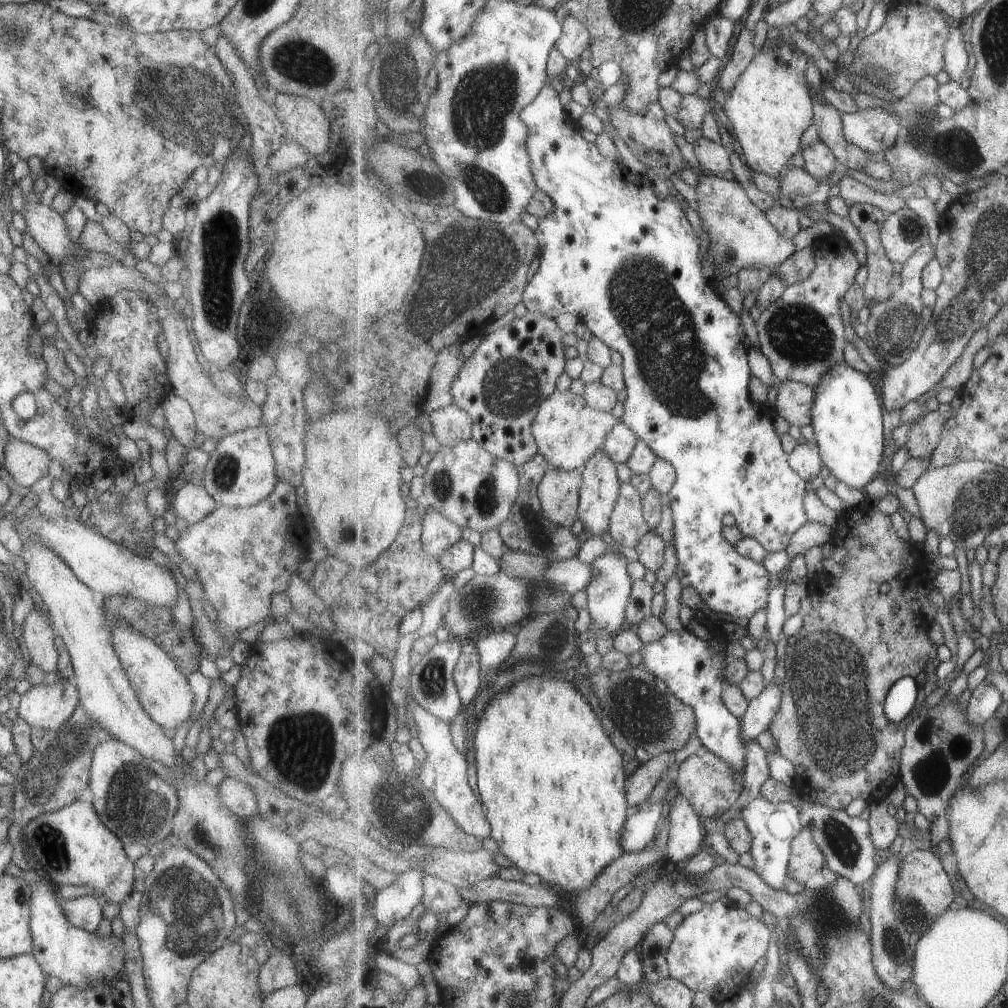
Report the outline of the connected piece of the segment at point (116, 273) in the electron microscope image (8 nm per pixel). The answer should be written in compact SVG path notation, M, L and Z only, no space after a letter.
M119 262L109 267L91 266L81 274L78 284L80 294L91 305L114 296L118 290L144 290L146 294L156 296L165 294L164 289L148 282L144 276L134 268L126 268Z

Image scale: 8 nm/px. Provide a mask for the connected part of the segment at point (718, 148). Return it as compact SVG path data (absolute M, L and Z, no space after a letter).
M702 137L693 143L698 160L702 166L714 175L729 177L733 176L732 154L728 148L708 137Z

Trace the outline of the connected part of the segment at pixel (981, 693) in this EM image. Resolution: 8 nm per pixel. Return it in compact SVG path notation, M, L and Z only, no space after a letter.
M983 682L978 685L968 706L970 720L976 726L986 726L986 723L994 718L998 708L1002 706L1004 697L997 686L992 686L990 682Z

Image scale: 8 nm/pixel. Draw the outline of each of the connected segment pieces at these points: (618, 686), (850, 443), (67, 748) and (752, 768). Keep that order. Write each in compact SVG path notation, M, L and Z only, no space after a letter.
M644 663L630 665L622 672L602 668L596 676L592 676L592 684L594 692L602 700L600 706L610 712L612 720L626 734L630 744L646 749L654 757L678 752L686 748L693 734L699 736L697 710L694 706L678 698L669 684L650 672Z
M838 364L816 388L814 404L815 436L821 446L825 466L850 488L862 491L882 472L886 452L885 407L868 374L846 364Z
M78 702L74 714L60 728L56 730L52 744L46 752L34 756L27 762L23 762L22 768L13 785L13 810L11 824L23 829L32 818L56 812L68 804L78 800L89 786L90 765L94 754L94 747L104 740L114 740L112 734L108 734L104 728L100 728L84 710L84 706Z
M752 740L748 752L748 766L746 766L745 789L743 798L737 802L738 807L743 811L752 799L762 796L763 784L766 784L772 772L770 772L770 761L766 748L760 744L759 740Z

